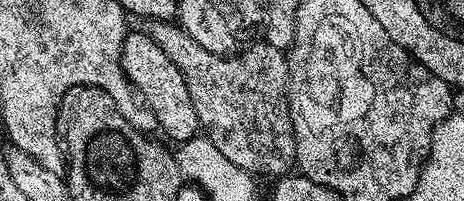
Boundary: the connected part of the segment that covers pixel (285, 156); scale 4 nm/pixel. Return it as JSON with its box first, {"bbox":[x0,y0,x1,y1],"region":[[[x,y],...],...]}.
{"bbox":[149,21,296,176],"region":[[[155,21],[151,26],[154,27],[149,27],[150,38],[156,40],[168,60],[180,68],[184,84],[188,84],[188,94],[192,96],[192,106],[196,108],[198,125],[205,137],[220,148],[220,153],[228,156],[236,168],[244,168],[255,176],[291,173],[296,166],[296,140],[290,119],[285,53],[258,40],[229,56],[213,54],[196,44],[196,40],[174,22]]]}

